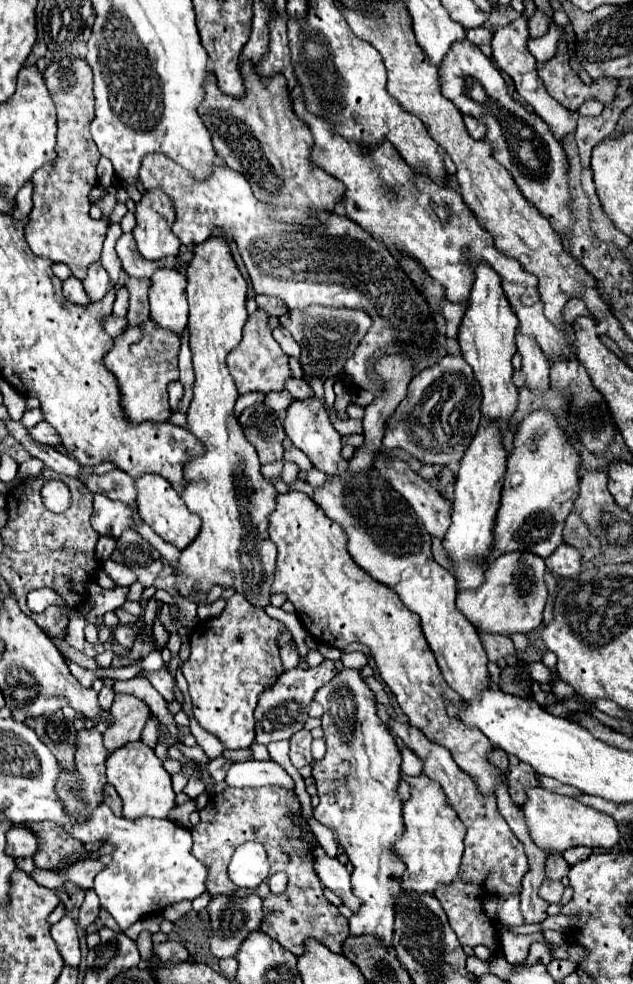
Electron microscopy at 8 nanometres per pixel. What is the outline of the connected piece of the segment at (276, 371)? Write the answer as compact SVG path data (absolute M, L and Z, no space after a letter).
M257 309L253 315L249 315L245 327L243 327L243 339L241 343L227 355L227 369L231 377L235 379L235 387L239 395L251 393L251 391L281 391L285 381L293 377L289 367L287 353L279 347L279 343L271 337L269 329L269 315L263 309Z

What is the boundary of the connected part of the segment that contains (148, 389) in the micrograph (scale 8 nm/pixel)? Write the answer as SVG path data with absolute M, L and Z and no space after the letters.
M151 319L143 325L143 337L139 341L133 337L131 343L131 331L133 327L127 327L123 339L115 339L113 349L105 355L105 365L109 371L115 373L121 389L121 405L127 413L127 419L135 423L143 421L167 421L171 417L169 409L169 397L167 397L167 385L171 381L179 379L177 369L177 355L179 355L179 337L173 331L159 329Z

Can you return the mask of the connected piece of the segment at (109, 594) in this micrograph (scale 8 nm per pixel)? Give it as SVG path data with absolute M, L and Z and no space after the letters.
M95 580L87 583L87 591L93 598L93 609L84 617L88 622L95 625L102 623L103 615L109 611L121 607L126 600L126 595L129 592L129 587L119 587L112 590L103 589Z

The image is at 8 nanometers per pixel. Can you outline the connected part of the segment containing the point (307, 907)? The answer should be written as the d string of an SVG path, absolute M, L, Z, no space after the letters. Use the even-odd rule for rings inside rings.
M275 785L259 787L259 789L227 787L223 793L211 795L209 803L199 811L201 821L195 827L191 827L193 855L197 859L203 859L203 863L209 865L207 891L211 895L247 897L255 893L257 897L261 897L263 901L261 931L273 937L281 947L289 949L293 955L303 953L303 939L307 937L313 937L321 941L325 947L329 947L331 951L341 953L341 945L349 935L347 919L323 895L323 885L317 873L313 871L313 861L309 853L311 847L317 845L317 841L311 831L303 831L291 819L291 813L297 813L299 807L301 805L299 805L295 791L285 791ZM245 841L257 841L267 849L267 857L271 861L269 875L277 871L287 873L289 883L283 893L273 895L269 891L267 881L255 889L241 889L229 881L227 865L237 845Z

